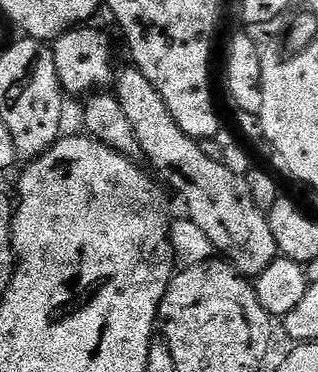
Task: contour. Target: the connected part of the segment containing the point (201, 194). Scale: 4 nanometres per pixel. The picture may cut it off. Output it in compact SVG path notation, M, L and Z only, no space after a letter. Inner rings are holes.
M132 65L126 67L126 71L116 72L115 94L119 105L123 105L123 114L129 118L131 125L135 125L135 137L139 137L141 155L149 158L148 166L181 194L181 199L189 210L186 211L188 218L193 219L195 225L203 229L203 233L207 233L214 252L221 254L222 251L225 254L222 256L246 277L256 277L263 273L263 269L267 269L267 265L271 265L271 261L278 258L279 252L275 245L275 237L271 237L271 225L266 212L260 211L255 201L251 201L251 189L245 176L231 173L231 169L227 169L225 163L210 161L207 153L203 153L200 142L187 137L187 133L183 133L183 129L175 125L175 117L171 117L167 105L163 105L163 97L155 93L155 85L151 85L151 81L147 81L147 77L143 77L143 73L139 73L136 67Z

